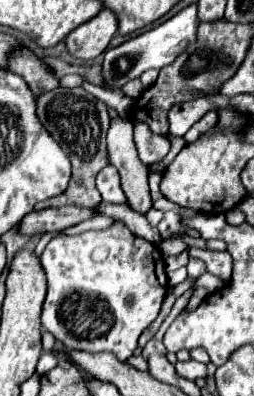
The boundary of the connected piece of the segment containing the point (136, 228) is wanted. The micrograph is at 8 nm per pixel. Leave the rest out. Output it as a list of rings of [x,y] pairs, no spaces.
[[[102,201],[100,205],[96,205],[94,211],[96,211],[96,215],[106,215],[106,217],[112,217],[112,219],[122,221],[134,235],[138,235],[138,237],[142,237],[142,239],[146,239],[150,243],[160,243],[162,241],[158,229],[150,227],[148,221],[146,221],[146,217],[140,217],[138,213],[134,213],[126,205],[116,205],[116,203],[110,205],[110,203]]]

